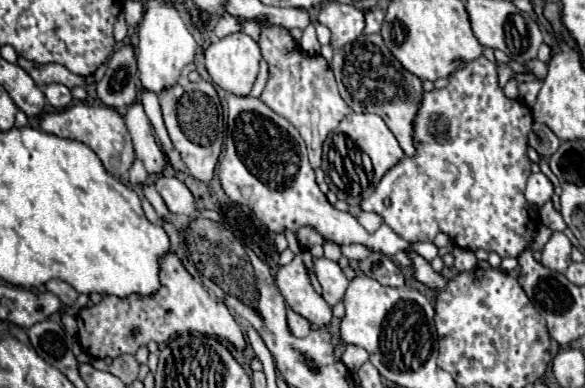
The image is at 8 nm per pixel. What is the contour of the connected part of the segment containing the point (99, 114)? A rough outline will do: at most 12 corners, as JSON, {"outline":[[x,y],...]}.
{"outline":[[78,101],[46,113],[40,129],[88,145],[124,177],[134,149],[124,119]]}

